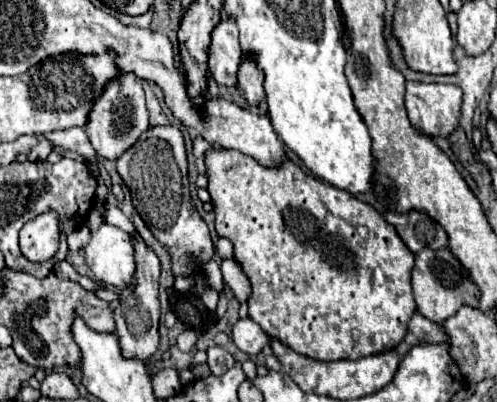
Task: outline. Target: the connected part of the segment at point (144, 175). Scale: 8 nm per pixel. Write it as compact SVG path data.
M176 126L148 128L138 142L118 160L118 174L130 188L136 212L142 216L156 240L172 258L174 276L190 276L200 272L200 264L214 258L216 248L210 230L198 214L188 192L188 168L182 132Z

